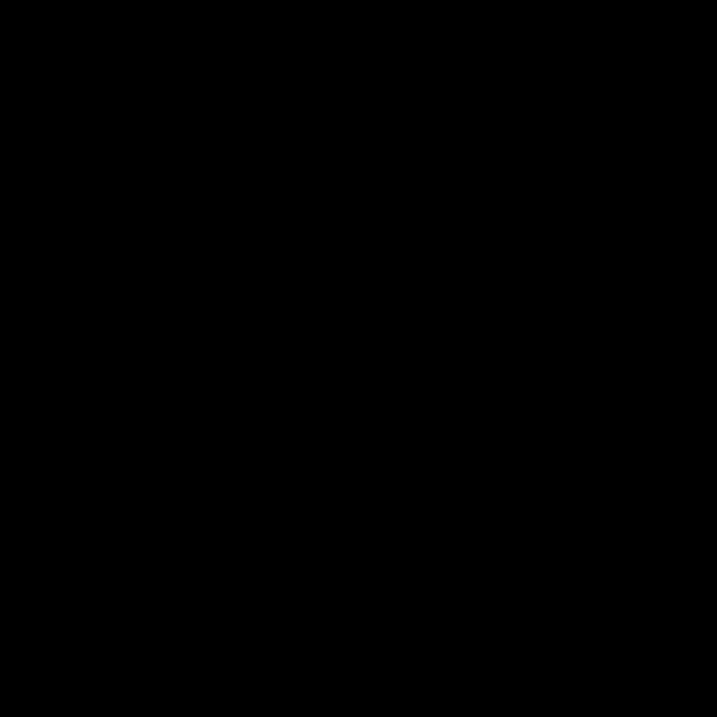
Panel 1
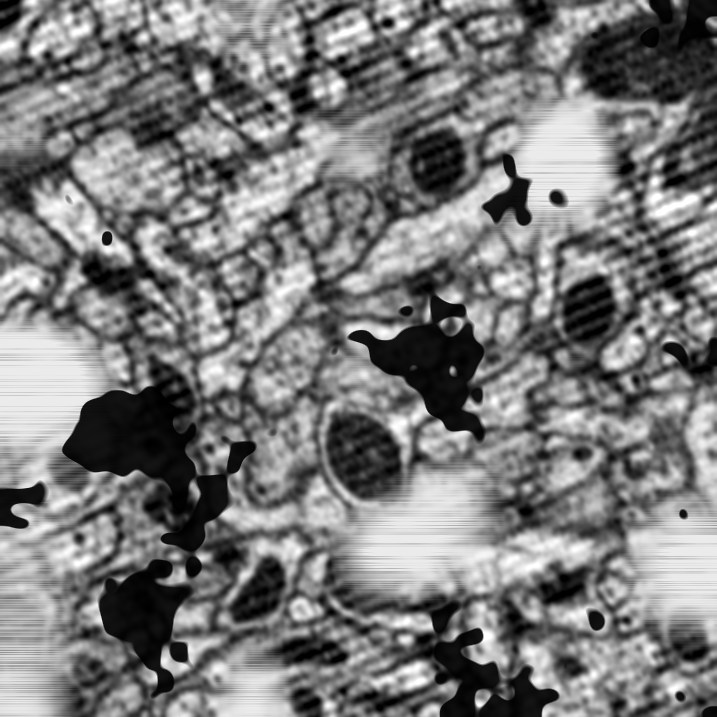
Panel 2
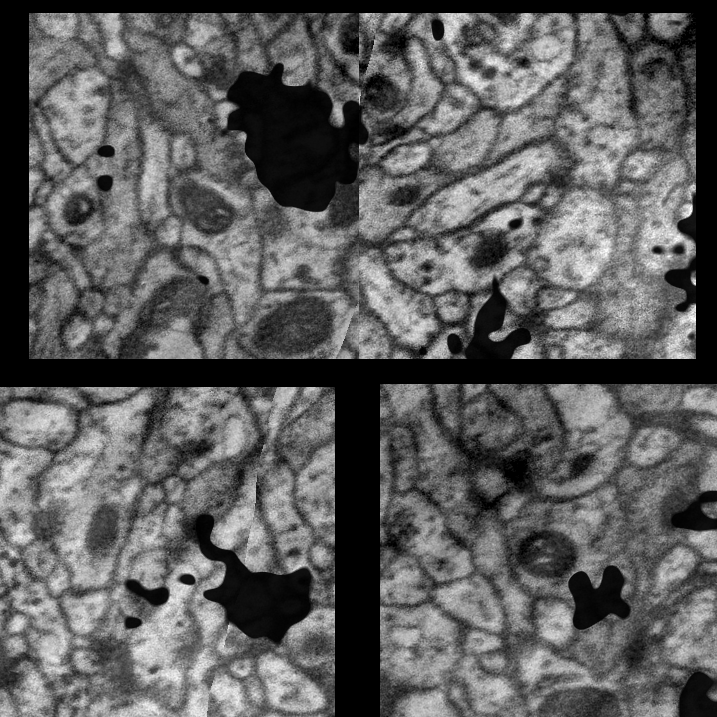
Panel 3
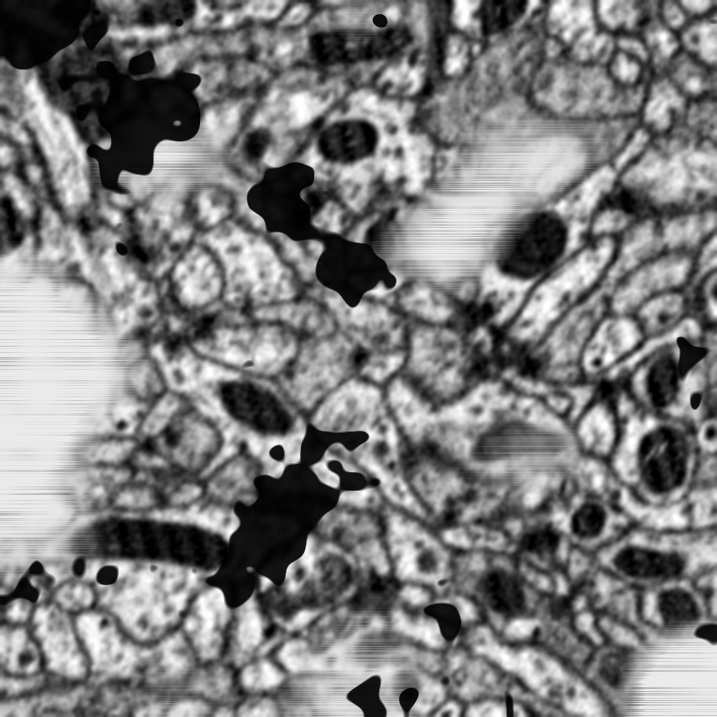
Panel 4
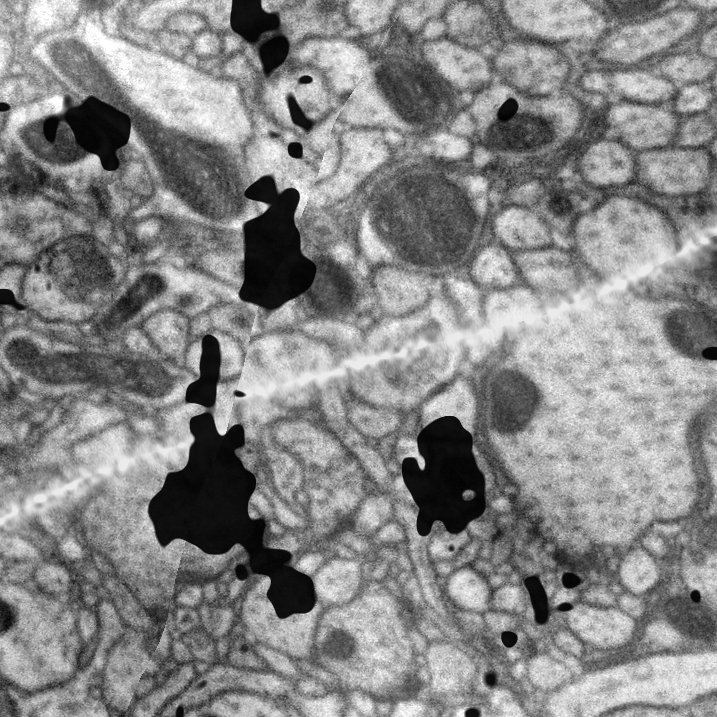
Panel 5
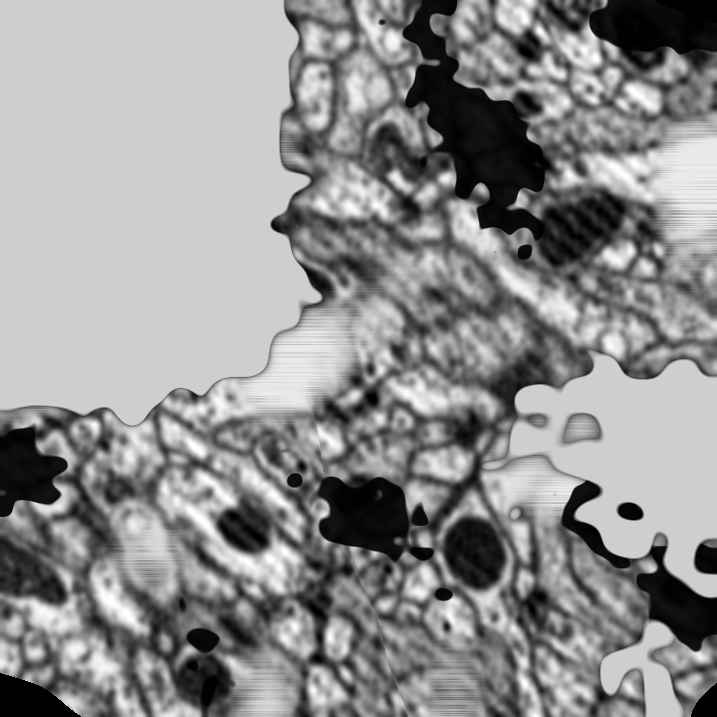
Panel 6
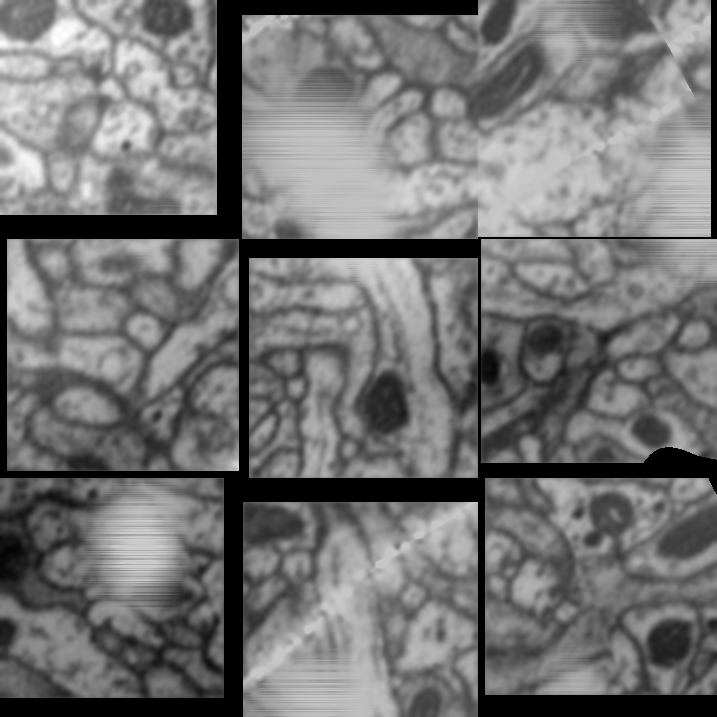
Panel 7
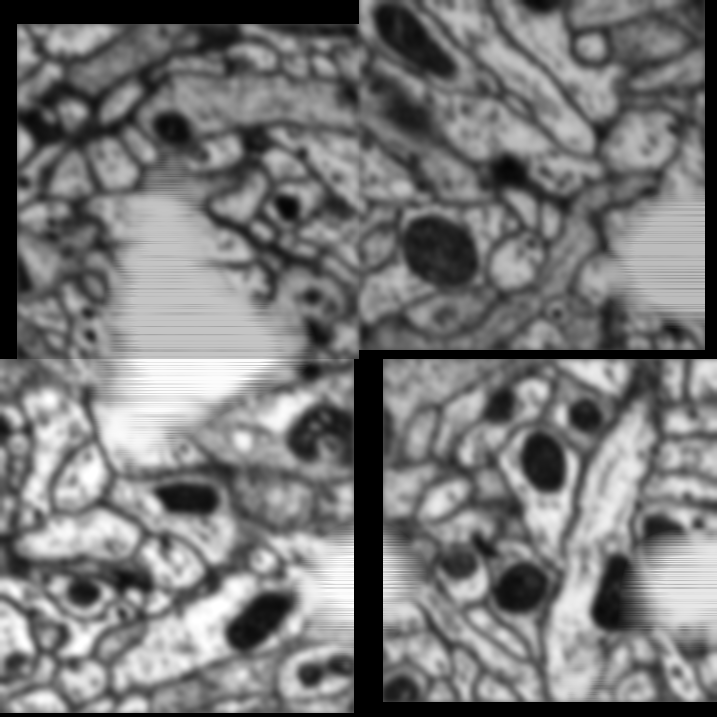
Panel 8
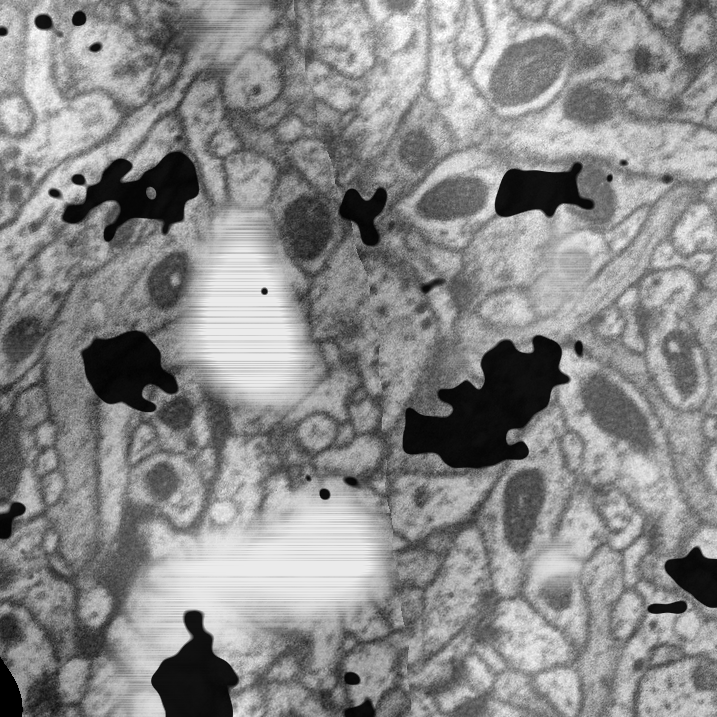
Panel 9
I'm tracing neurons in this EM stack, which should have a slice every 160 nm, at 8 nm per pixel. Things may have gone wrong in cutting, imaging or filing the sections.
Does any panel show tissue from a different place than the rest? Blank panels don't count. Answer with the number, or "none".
5

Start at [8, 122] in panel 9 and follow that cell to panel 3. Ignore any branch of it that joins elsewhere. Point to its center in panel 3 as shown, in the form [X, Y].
[553, 618]

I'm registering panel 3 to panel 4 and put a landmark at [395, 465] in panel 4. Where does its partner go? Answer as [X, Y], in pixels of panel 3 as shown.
[297, 286]

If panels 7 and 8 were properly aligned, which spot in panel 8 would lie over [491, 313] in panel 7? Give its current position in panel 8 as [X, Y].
[509, 538]

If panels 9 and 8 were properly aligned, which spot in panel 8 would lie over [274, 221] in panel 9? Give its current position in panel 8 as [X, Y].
[472, 283]

